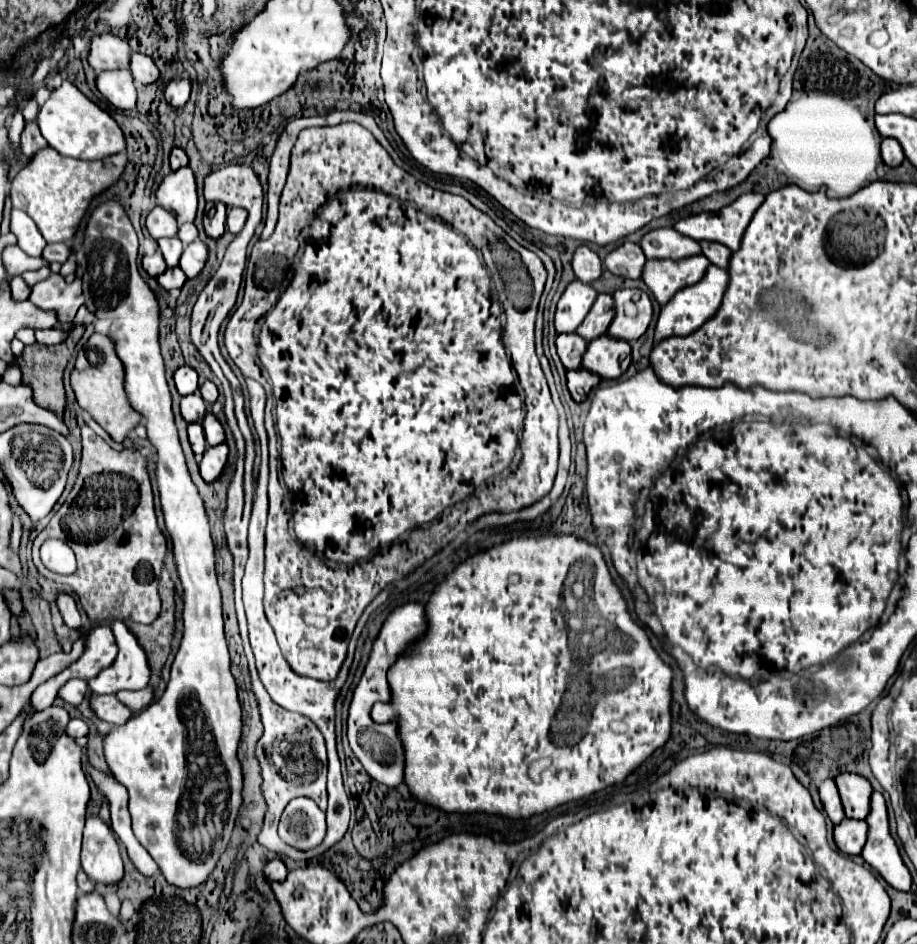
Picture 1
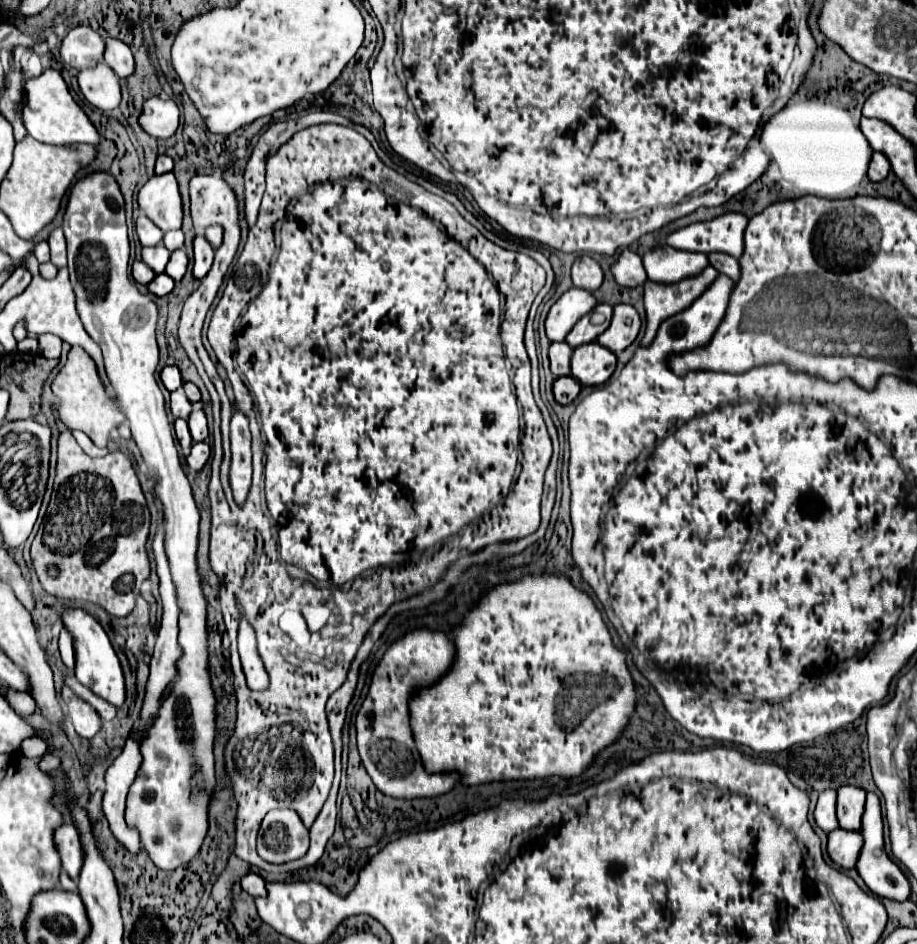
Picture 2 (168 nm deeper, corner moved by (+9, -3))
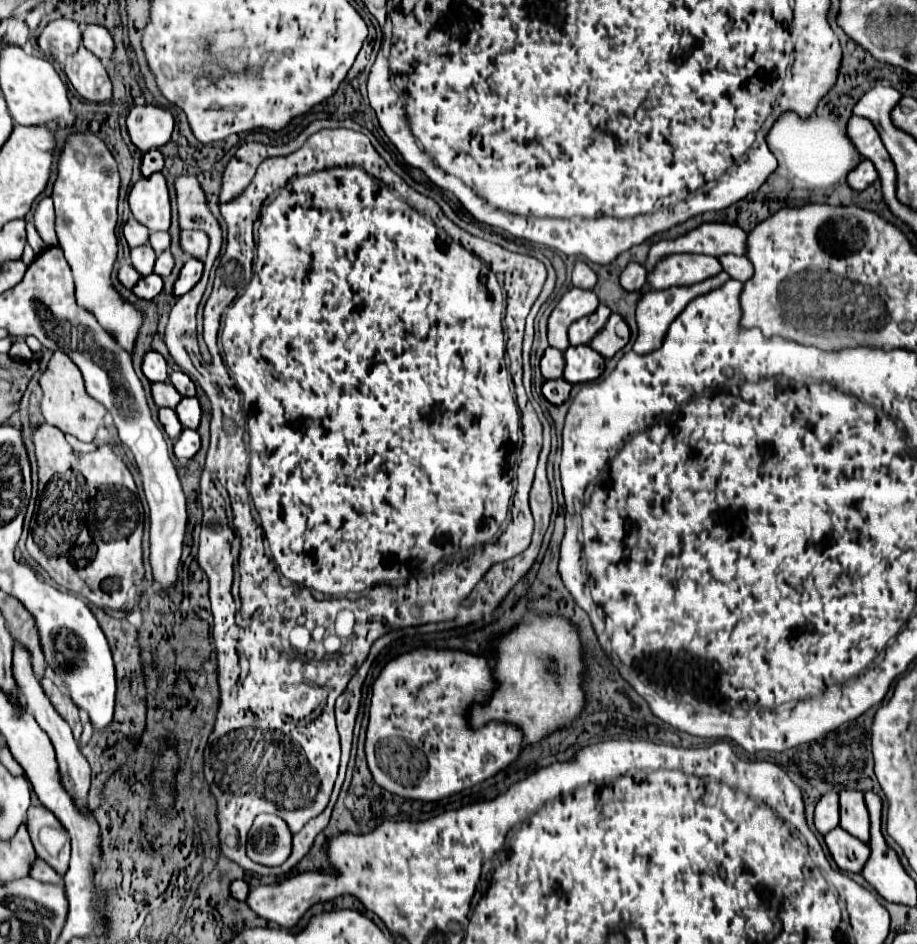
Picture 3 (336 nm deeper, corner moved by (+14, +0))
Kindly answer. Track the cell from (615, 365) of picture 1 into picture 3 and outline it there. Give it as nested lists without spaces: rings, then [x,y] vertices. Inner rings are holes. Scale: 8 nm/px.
[[[570,346],[564,352],[564,380],[570,384],[592,382],[604,372],[604,358],[590,346]]]

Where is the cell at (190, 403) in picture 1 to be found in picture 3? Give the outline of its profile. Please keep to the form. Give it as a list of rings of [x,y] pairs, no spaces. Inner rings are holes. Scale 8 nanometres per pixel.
[[[170,380],[154,382],[152,384],[152,398],[154,398],[156,406],[166,406],[166,408],[174,408],[182,400],[178,390],[174,390],[174,386],[170,386]]]

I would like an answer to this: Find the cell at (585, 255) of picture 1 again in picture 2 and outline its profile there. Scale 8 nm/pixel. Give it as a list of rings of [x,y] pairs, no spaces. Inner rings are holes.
[[[579,255],[575,259],[575,263],[573,263],[571,277],[573,277],[573,285],[575,287],[587,289],[587,291],[595,291],[603,281],[603,269],[589,255]]]

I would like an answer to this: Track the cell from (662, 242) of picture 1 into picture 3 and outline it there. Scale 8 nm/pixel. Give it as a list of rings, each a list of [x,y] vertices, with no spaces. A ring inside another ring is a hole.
[[[674,254],[658,262],[658,270],[648,274],[648,282],[654,290],[666,290],[672,286],[692,286],[696,282],[704,282],[718,272],[722,272],[722,264],[714,256]]]

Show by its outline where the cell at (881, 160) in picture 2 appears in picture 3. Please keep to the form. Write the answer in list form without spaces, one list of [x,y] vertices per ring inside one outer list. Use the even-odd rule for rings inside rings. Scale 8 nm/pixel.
[[[862,160],[862,162],[858,164],[858,168],[854,168],[854,170],[848,174],[846,182],[848,182],[848,186],[850,186],[852,190],[860,192],[860,190],[868,188],[876,178],[878,178],[878,172],[874,170],[872,162],[864,162],[864,160]]]

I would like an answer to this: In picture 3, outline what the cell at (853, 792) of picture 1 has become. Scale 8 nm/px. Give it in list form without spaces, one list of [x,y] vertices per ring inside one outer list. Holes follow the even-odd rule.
[[[840,792],[840,828],[866,844],[870,842],[870,816],[862,792]]]

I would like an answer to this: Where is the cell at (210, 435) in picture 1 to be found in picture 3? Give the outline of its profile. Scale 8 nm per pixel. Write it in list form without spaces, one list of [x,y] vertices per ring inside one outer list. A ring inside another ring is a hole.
[[[196,396],[182,398],[182,400],[178,402],[178,406],[174,408],[174,412],[178,414],[182,426],[186,426],[186,428],[194,428],[194,430],[198,428],[202,410],[200,410],[200,404],[198,404],[198,398],[196,398]]]

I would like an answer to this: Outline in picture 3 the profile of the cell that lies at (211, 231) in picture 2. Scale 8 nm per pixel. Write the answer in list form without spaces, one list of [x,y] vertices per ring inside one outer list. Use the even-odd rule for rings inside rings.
[[[184,230],[180,232],[180,248],[188,256],[204,260],[208,250],[208,238],[200,230]]]

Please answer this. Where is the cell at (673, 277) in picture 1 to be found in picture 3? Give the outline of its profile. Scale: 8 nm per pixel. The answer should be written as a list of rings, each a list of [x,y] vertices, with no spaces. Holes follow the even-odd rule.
[[[726,272],[714,276],[714,278],[708,278],[708,282],[700,282],[700,284],[694,284],[694,286],[682,286],[682,288],[670,288],[670,290],[662,290],[662,292],[646,292],[642,296],[642,300],[638,302],[638,308],[636,308],[636,322],[638,322],[638,338],[634,342],[634,352],[636,354],[648,354],[648,352],[654,352],[662,346],[662,340],[668,332],[668,326],[674,322],[674,318],[688,306],[690,300],[694,300],[696,296],[702,296],[702,294],[708,294],[710,290],[716,290],[720,288],[726,280],[730,280],[730,276]]]

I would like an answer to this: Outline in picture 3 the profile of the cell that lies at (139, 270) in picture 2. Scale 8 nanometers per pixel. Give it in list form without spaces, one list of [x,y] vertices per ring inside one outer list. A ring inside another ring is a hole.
[[[124,264],[120,270],[118,270],[118,280],[120,280],[120,284],[122,286],[126,286],[126,288],[132,288],[138,280],[140,280],[140,274],[132,268],[132,266],[128,266],[128,264]]]

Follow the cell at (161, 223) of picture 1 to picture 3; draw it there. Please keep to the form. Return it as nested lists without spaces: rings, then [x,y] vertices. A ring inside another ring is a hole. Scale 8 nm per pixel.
[[[128,218],[128,222],[124,224],[124,238],[126,238],[126,242],[128,242],[130,248],[142,246],[142,244],[146,244],[148,230],[146,230],[146,226],[142,226],[138,220]]]

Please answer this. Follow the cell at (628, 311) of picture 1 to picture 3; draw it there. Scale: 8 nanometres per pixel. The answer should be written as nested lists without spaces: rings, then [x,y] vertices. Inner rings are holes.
[[[612,314],[612,316],[608,318],[604,330],[598,332],[598,334],[594,336],[594,340],[590,342],[590,346],[592,346],[602,358],[612,358],[618,350],[622,350],[622,348],[628,344],[626,338],[620,338],[620,336],[616,334],[616,324],[618,324],[620,320],[622,320],[622,316]]]

